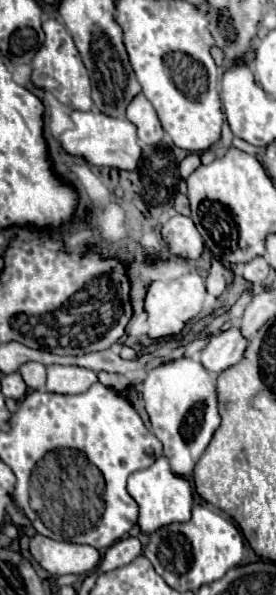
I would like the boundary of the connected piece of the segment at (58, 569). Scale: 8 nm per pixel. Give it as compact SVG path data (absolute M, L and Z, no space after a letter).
M35 535L29 543L29 551L33 559L49 571L53 577L69 575L69 573L89 573L93 571L101 557L99 551L91 545L75 545L65 541L53 541L43 535Z

